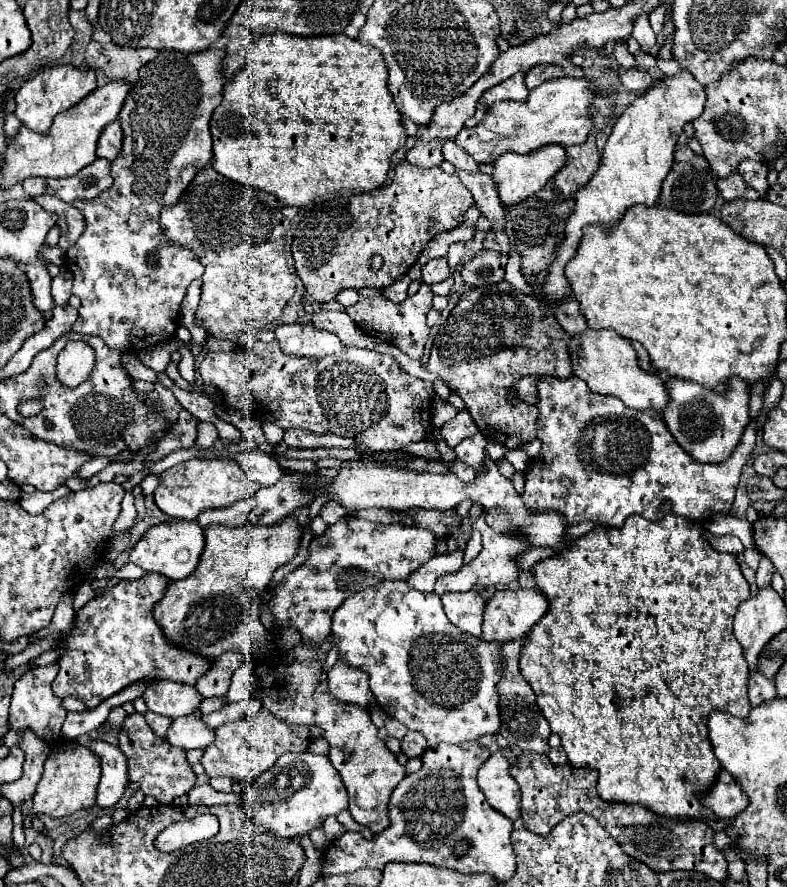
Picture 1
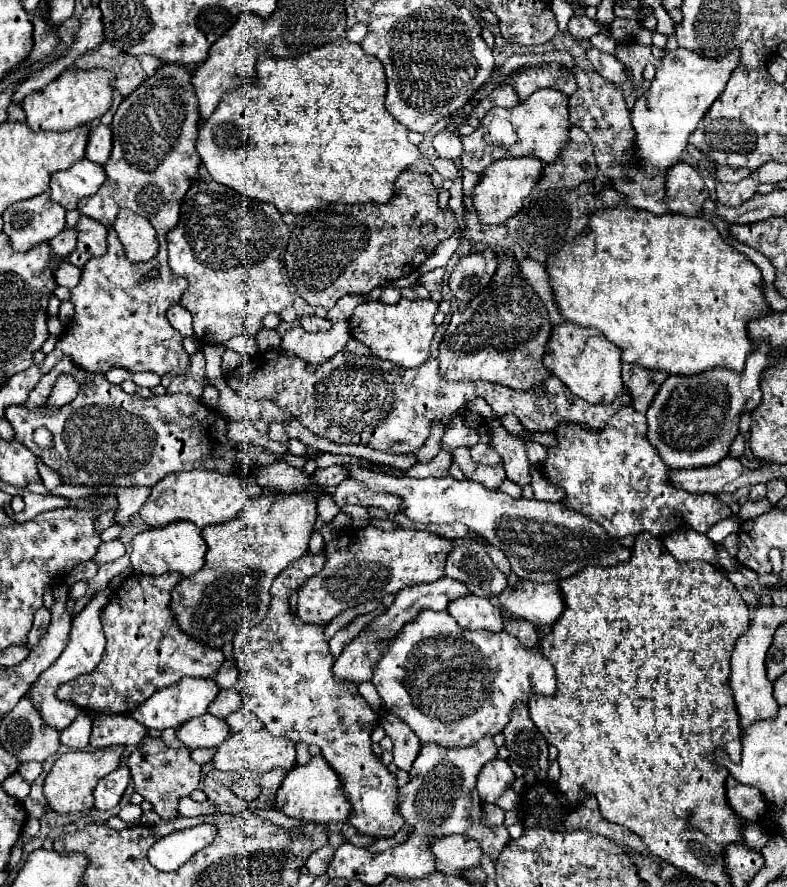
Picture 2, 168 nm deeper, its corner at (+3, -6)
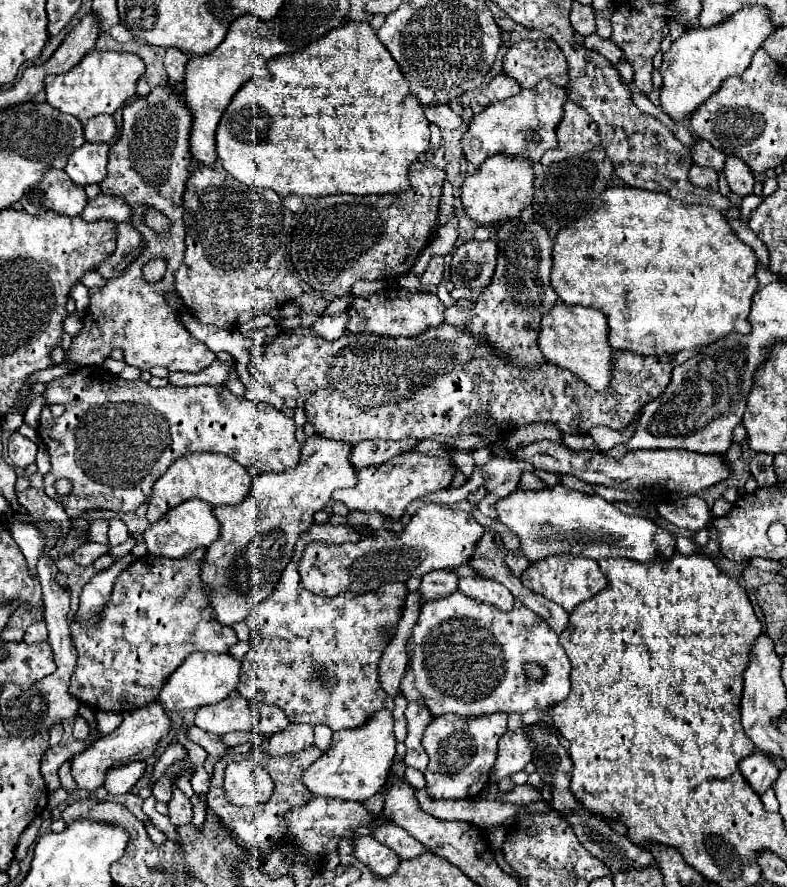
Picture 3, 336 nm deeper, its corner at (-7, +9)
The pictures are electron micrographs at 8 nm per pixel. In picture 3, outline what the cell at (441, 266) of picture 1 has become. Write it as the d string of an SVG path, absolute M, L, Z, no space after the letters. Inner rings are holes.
M433 257L427 265L427 271L421 275L421 281L425 285L439 285L443 281L443 267L445 267L443 257Z

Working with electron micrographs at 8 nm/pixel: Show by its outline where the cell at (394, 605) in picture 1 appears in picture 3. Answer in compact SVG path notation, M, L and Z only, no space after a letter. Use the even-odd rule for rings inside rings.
M461 591L429 601L421 607L413 635L407 641L407 651L409 663L405 677L401 679L401 693L407 701L421 701L435 717L445 713L477 717L491 713L527 713L531 709L547 709L549 705L563 701L571 689L569 657L559 645L557 633L537 613L527 607L499 611L493 605L477 603ZM529 661L545 665L545 677L541 677L541 681L531 681L531 677L525 673L525 663Z

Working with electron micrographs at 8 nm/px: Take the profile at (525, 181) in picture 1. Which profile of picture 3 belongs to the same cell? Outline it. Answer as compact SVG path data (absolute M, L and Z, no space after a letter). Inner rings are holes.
M489 157L475 175L463 181L461 199L469 217L479 221L479 225L491 225L501 219L517 217L523 209L531 205L533 199L533 161L525 161L523 157Z

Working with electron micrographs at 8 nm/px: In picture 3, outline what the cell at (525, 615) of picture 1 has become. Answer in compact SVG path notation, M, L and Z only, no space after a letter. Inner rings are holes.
M567 555L549 557L549 559L533 563L531 567L527 567L523 571L521 581L529 591L539 593L553 603L559 603L569 613L573 611L573 607L595 597L601 589L607 587L607 577L601 573L597 561L585 559L585 557L567 557Z

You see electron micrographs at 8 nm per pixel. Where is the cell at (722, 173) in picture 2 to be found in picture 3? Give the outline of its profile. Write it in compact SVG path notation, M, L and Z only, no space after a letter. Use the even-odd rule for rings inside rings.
M697 139L695 147L693 147L693 163L711 167L719 173L725 167L725 159L727 159L727 155L721 153L719 149L715 149L713 145L709 145L709 141Z

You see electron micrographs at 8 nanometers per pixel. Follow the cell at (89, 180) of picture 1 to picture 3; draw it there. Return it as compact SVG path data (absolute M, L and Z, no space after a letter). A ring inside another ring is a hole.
M85 141L81 149L75 149L75 153L69 157L65 173L81 187L101 183L107 173L107 153L109 145Z

